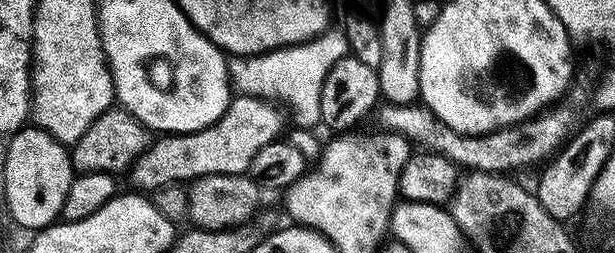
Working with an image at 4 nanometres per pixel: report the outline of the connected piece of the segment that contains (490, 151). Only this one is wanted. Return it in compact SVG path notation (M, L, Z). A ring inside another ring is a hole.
M570 99L535 113L529 121L520 121L517 125L504 125L501 129L493 129L491 133L460 133L457 129L445 125L440 117L422 103L412 105L386 103L377 110L377 113L378 121L382 124L379 126L385 132L398 133L411 143L419 141L422 144L419 146L448 158L459 167L503 175L513 174L513 169L526 169L537 161L542 163L553 157L570 140L580 125L578 109Z

